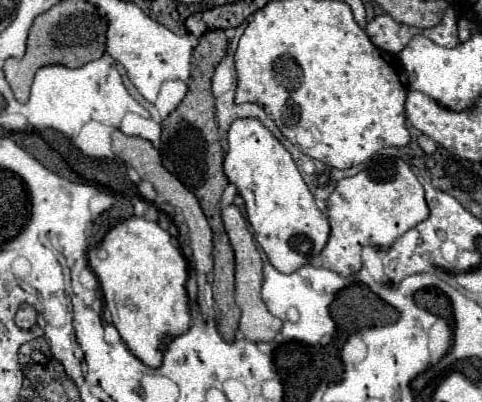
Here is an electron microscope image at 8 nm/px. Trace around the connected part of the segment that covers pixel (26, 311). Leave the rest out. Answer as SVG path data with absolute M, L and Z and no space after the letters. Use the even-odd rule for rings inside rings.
M22 304L16 312L16 326L20 326L22 330L30 330L32 326L36 326L36 310L30 304Z

